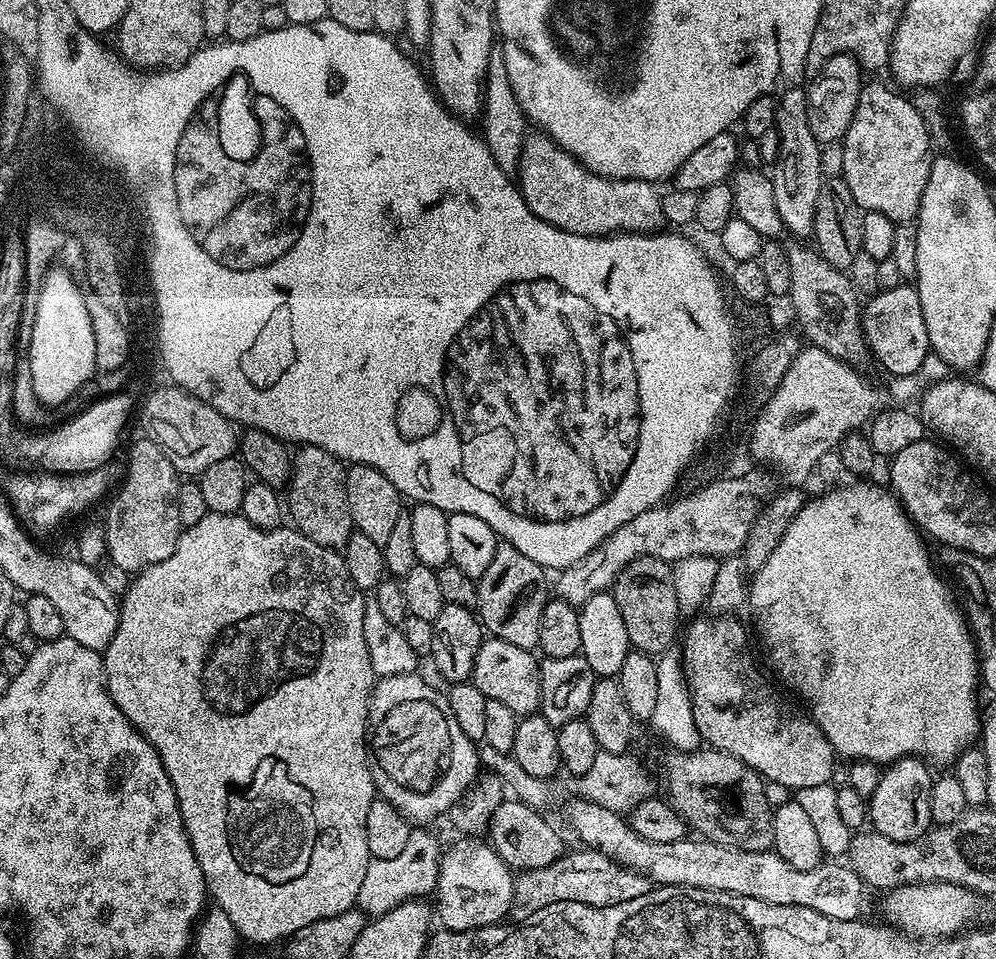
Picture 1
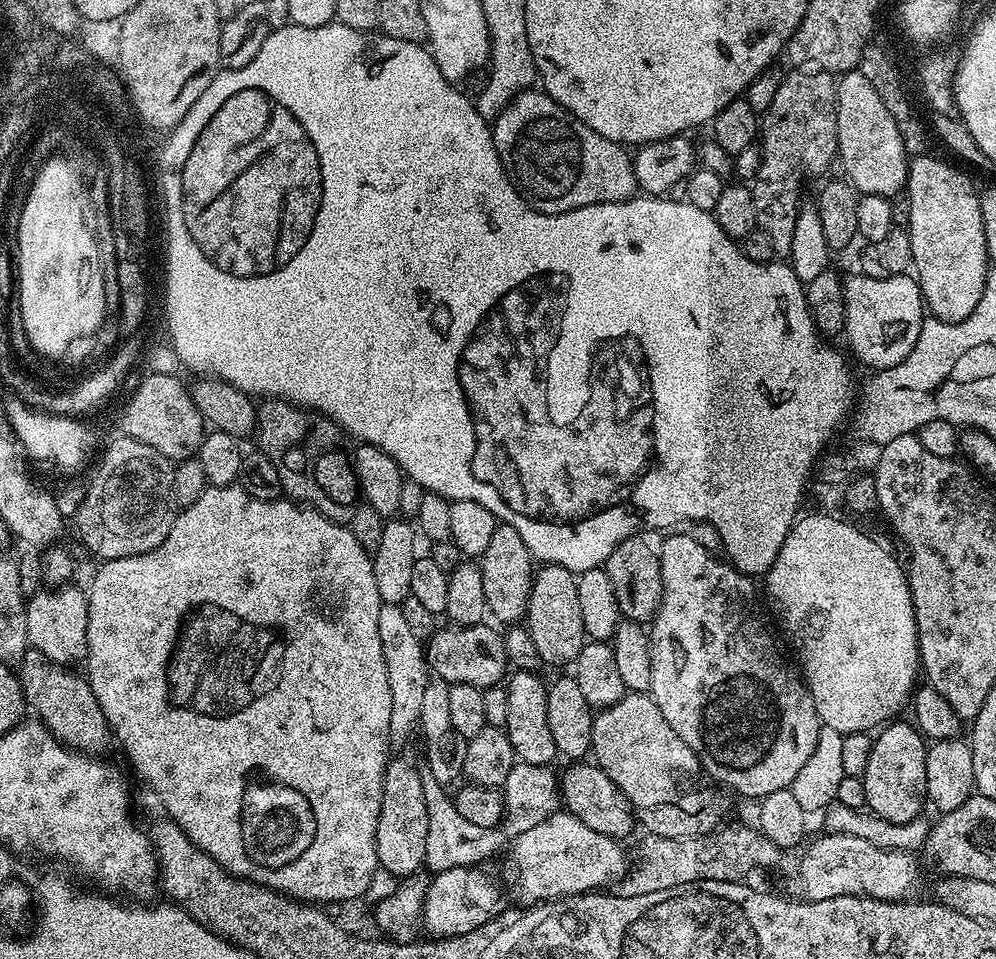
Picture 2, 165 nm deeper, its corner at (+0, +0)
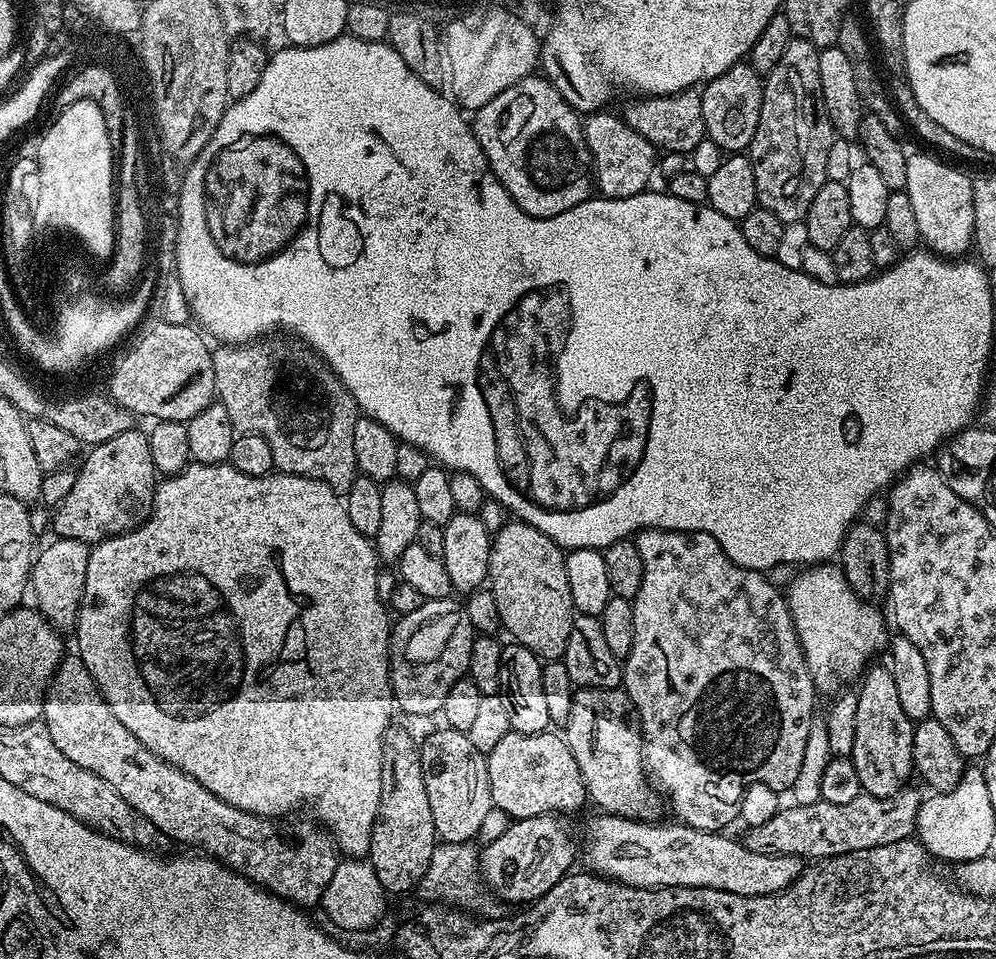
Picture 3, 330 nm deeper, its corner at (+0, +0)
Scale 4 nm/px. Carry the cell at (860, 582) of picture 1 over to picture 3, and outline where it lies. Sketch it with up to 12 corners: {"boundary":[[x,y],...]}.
{"boundary":[[835,563],[786,599],[817,689],[855,681],[889,643]]}

